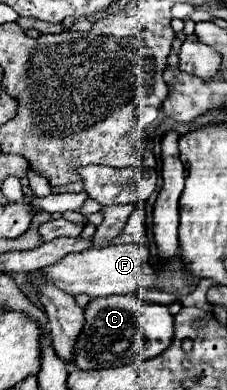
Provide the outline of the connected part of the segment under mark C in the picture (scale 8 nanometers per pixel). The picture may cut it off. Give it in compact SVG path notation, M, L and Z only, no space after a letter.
M136 295L96 297L86 307L86 323L76 339L72 365L88 371L146 361L172 343L172 333L172 315L162 303L144 303Z

